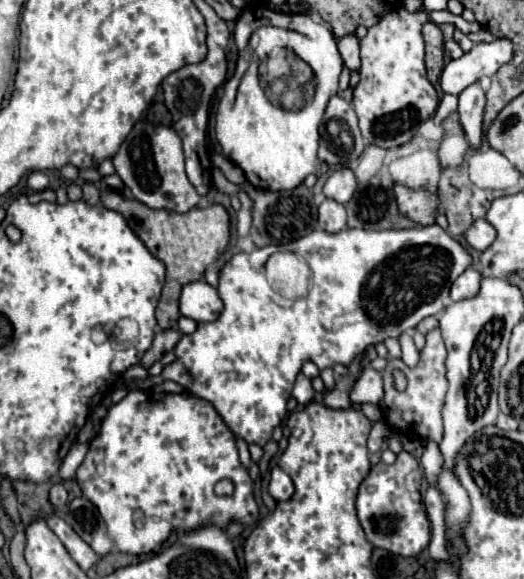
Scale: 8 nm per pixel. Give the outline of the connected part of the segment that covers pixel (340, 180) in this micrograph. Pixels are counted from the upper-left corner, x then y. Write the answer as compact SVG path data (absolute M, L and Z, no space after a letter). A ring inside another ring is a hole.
M341 168L333 172L323 186L323 194L329 200L337 200L339 204L347 204L355 190L357 190L357 180L351 168Z

